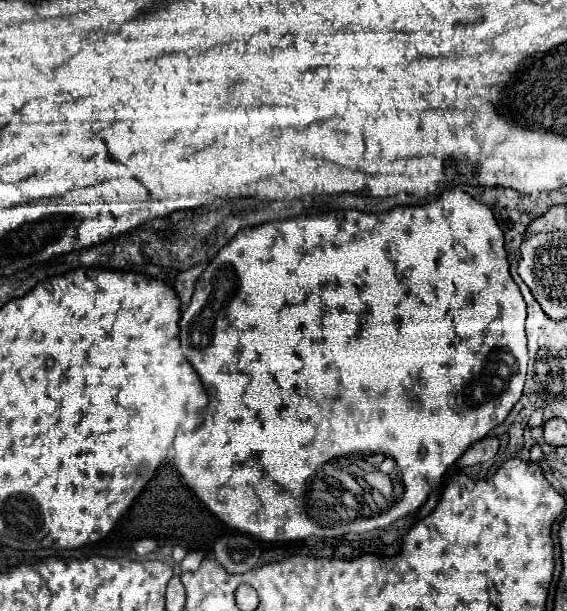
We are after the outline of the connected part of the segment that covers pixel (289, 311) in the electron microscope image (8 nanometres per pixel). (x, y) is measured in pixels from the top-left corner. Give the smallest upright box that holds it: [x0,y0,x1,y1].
[174,188,528,542]

